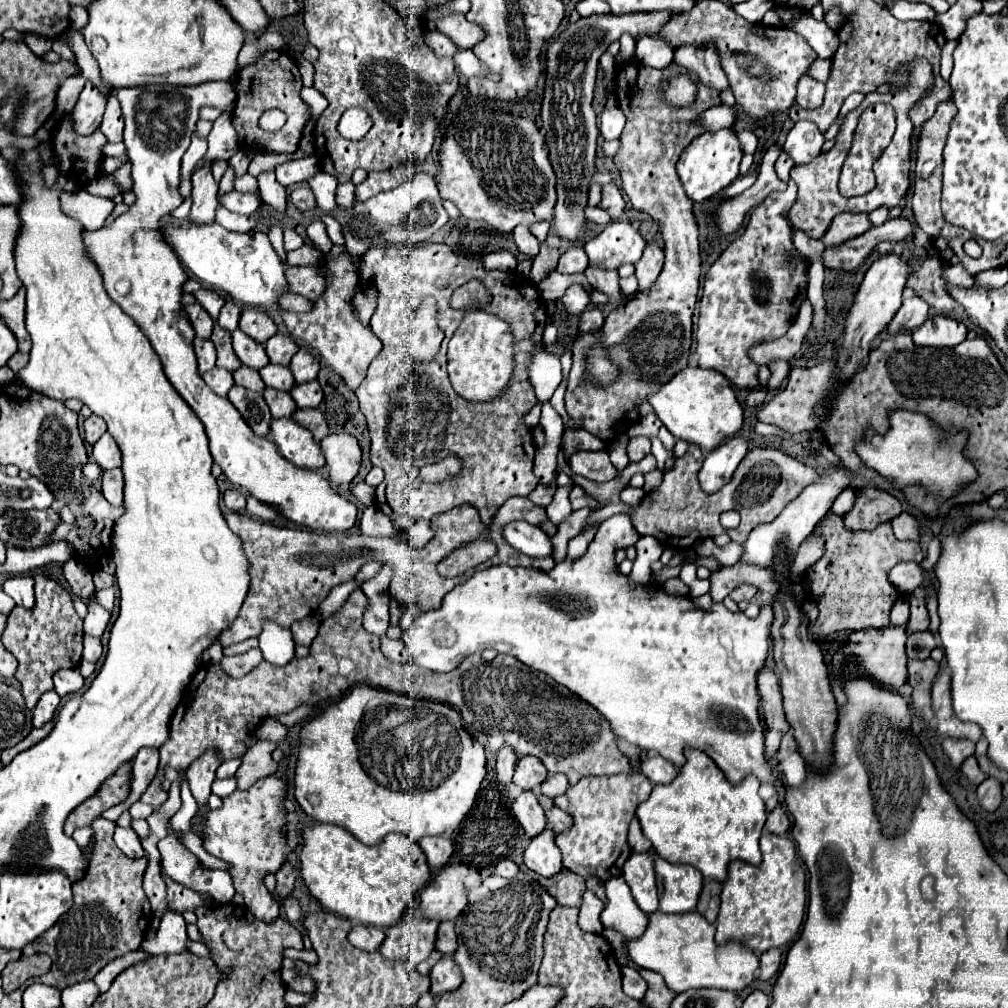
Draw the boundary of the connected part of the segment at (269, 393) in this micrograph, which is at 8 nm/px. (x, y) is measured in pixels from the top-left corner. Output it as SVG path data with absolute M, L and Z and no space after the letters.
M266 388L264 398L266 398L266 404L270 406L270 412L274 418L290 418L294 414L294 410L298 408L288 392Z

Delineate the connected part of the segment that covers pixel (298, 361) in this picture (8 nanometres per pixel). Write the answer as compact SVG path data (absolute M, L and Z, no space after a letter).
M298 350L298 354L290 362L290 370L296 378L296 384L304 384L304 382L316 380L318 370L320 370L320 362L308 350Z

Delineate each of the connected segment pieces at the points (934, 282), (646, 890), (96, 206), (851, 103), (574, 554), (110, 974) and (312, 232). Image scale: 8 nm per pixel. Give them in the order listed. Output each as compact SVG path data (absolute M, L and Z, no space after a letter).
M926 258L924 264L908 276L908 286L940 314L950 314L956 308L956 300L946 292L946 278L942 278L940 260L936 258Z
M632 854L624 864L622 876L628 882L632 896L636 898L636 904L644 912L656 912L658 888L656 888L656 876L650 854Z
M64 190L60 194L60 206L66 216L80 222L86 230L102 228L106 218L114 212L114 202L110 198L94 196L86 190Z
M850 94L850 96L844 100L844 106L842 106L842 116L838 118L838 122L842 124L842 122L844 122L844 118L846 118L846 114L848 114L848 112L852 112L852 110L854 110L854 108L856 108L856 106L864 100L864 98L866 98L864 94Z
M596 524L596 526L590 526L590 528L582 530L578 536L574 536L574 538L568 542L568 558L580 558L580 556L584 556L588 544L590 544L592 538L596 536L596 530L598 530L598 524Z
M136 950L136 952L132 952L132 954L120 956L120 958L108 962L108 964L96 974L94 984L100 988L100 992L106 992L106 990L110 988L112 980L114 980L120 972L124 972L126 968L130 968L130 966L134 966L134 964L138 964L138 962L144 962L146 958L150 958L150 954L146 954L146 952L142 952L142 950Z
M314 218L314 220L312 220L312 224L308 226L306 234L308 234L308 238L314 242L314 246L316 246L320 252L326 254L326 252L332 248L332 242L330 242L330 238L328 238L328 234L326 234L326 226L324 226L324 222L322 222L320 218Z

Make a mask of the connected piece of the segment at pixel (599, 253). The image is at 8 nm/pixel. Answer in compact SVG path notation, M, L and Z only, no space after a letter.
M618 220L608 224L598 236L584 244L584 250L592 266L602 266L604 270L618 270L622 264L636 264L642 256L646 242L632 228L630 222Z

